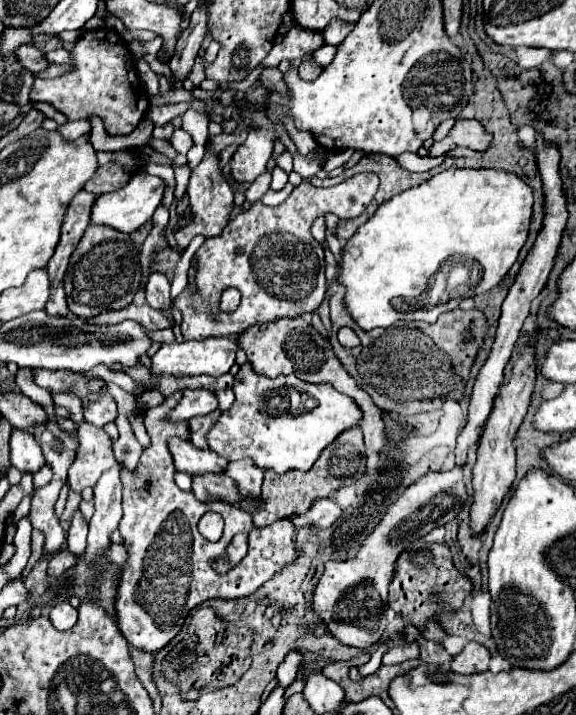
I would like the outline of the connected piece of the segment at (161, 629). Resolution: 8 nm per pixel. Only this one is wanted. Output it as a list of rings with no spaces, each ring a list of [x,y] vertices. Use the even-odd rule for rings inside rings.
[[[182,391],[166,397],[166,403],[154,409],[146,409],[146,431],[152,445],[144,449],[138,469],[130,473],[122,471],[124,483],[124,517],[118,530],[128,551],[128,563],[120,569],[116,589],[116,625],[122,637],[136,649],[156,655],[164,649],[180,631],[188,613],[208,599],[238,599],[252,595],[262,583],[272,579],[284,565],[296,561],[298,551],[292,543],[296,527],[284,519],[274,521],[262,529],[254,527],[252,517],[228,503],[202,503],[192,493],[182,491],[174,483],[174,463],[168,451],[170,437],[190,439],[188,423],[170,423],[166,417],[170,409],[178,405]],[[206,511],[220,513],[224,517],[224,535],[218,543],[210,543],[196,529],[200,517]],[[236,533],[250,533],[250,549],[242,561],[242,571],[230,571],[220,575],[212,569],[212,559],[224,555]]]

